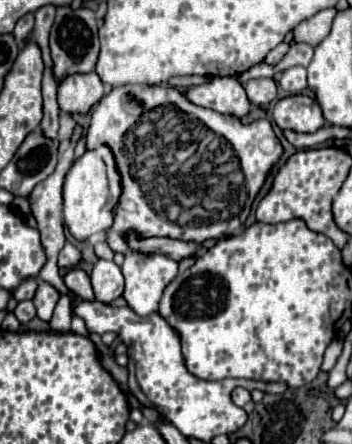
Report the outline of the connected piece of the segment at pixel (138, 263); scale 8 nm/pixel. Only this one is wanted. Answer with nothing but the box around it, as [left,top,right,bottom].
[122,253,178,315]

